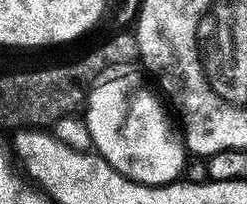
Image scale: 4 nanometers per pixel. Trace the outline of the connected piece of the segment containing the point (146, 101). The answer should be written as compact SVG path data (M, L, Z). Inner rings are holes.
M116 76L92 88L85 103L90 145L94 153L131 181L151 186L180 181L189 157L183 135L171 123L172 115L164 99L145 83L131 77L135 76Z

